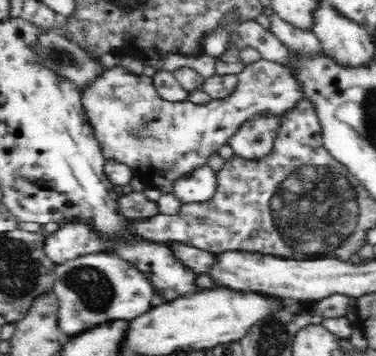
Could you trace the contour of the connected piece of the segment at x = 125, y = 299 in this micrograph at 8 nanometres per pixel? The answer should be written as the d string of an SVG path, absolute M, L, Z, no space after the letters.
M97 252L81 254L68 259L62 264L55 264L54 288L59 296L59 328L69 337L75 337L84 333L87 329L99 325L99 322L107 321L109 318L134 319L138 315L149 310L154 287L147 279L146 273L137 268L129 258L123 258L119 252Z

